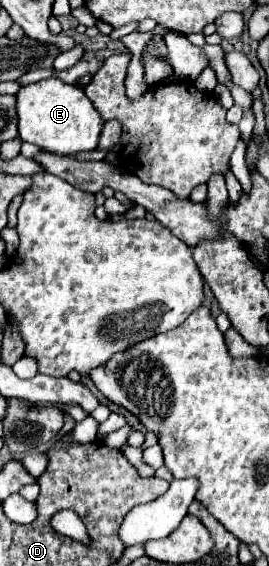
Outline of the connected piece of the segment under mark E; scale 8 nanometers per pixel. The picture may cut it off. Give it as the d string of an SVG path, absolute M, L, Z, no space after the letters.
M55 76L23 86L17 92L17 114L19 114L19 138L23 142L31 142L45 152L63 156L97 150L99 136L105 124L81 88L65 84Z

